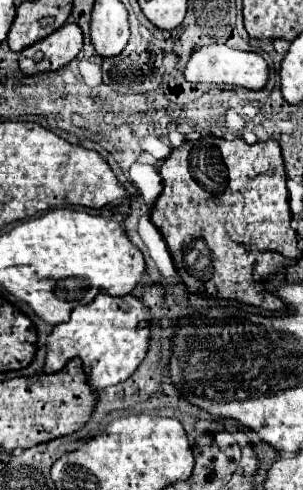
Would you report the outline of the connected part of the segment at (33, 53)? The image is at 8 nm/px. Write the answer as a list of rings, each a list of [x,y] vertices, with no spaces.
[[[65,23],[61,29],[25,47],[19,53],[21,71],[27,75],[41,71],[55,71],[77,57],[83,45],[83,31],[77,23]]]

